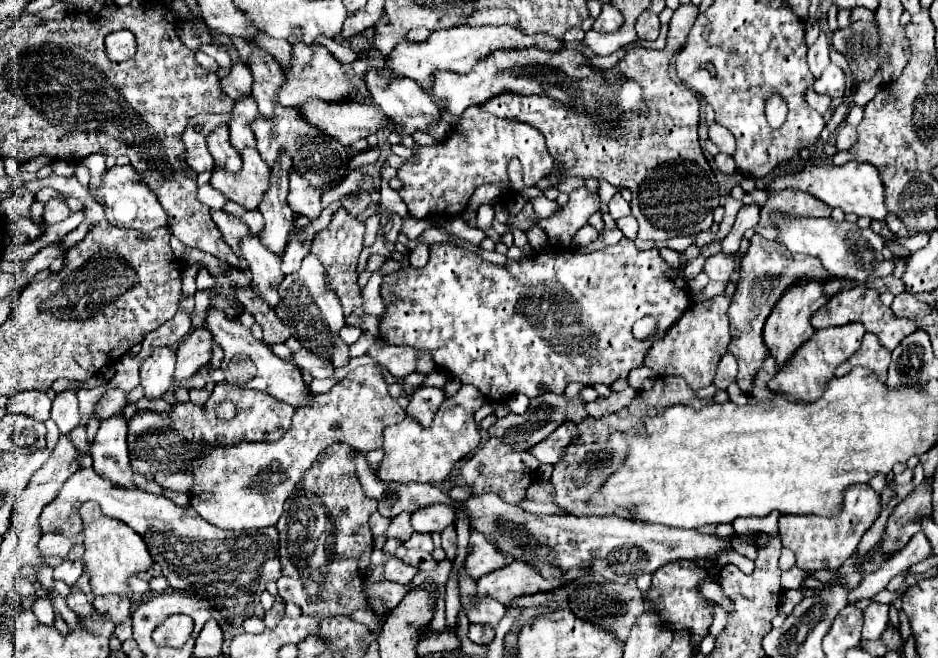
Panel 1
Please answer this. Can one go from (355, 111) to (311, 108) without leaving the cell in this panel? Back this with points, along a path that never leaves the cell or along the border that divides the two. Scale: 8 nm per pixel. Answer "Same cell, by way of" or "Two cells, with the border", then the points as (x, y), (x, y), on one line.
Same cell, by way of (333, 120)

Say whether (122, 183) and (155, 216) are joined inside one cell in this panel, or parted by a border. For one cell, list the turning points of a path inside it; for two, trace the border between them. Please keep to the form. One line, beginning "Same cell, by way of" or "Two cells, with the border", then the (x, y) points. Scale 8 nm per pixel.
Same cell, by way of (139, 201)

